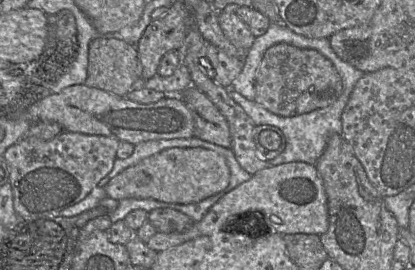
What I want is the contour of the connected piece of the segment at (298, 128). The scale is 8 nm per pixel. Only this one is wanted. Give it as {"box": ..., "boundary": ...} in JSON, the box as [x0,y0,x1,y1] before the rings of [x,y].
{"box":[229,54,365,166],"boundary":[[[328,54],[328,59],[333,63],[334,67],[338,71],[342,83],[343,90],[341,95],[332,104],[319,108],[300,115],[285,117],[272,113],[254,100],[248,100],[240,93],[229,89],[229,95],[231,98],[239,104],[246,114],[251,118],[255,126],[258,125],[272,125],[282,130],[286,138],[286,147],[281,154],[275,157],[269,162],[269,166],[276,166],[282,163],[288,163],[293,161],[301,161],[315,165],[317,160],[324,152],[328,139],[333,134],[342,134],[342,113],[350,98],[352,90],[356,82],[365,74],[365,72],[355,68],[351,64],[343,61],[339,57],[333,59]]]}

